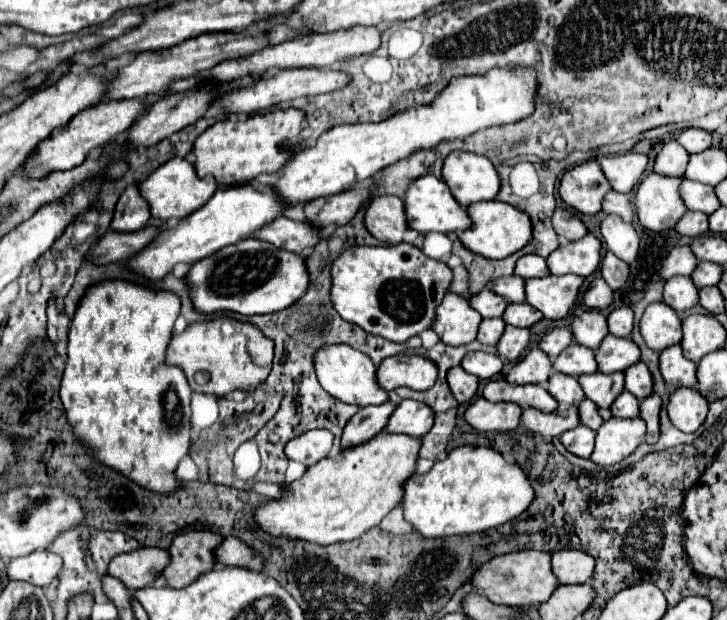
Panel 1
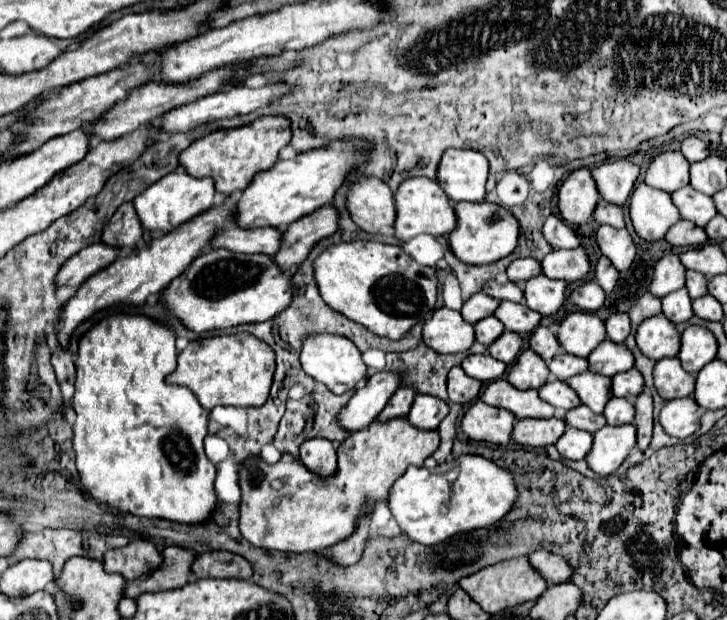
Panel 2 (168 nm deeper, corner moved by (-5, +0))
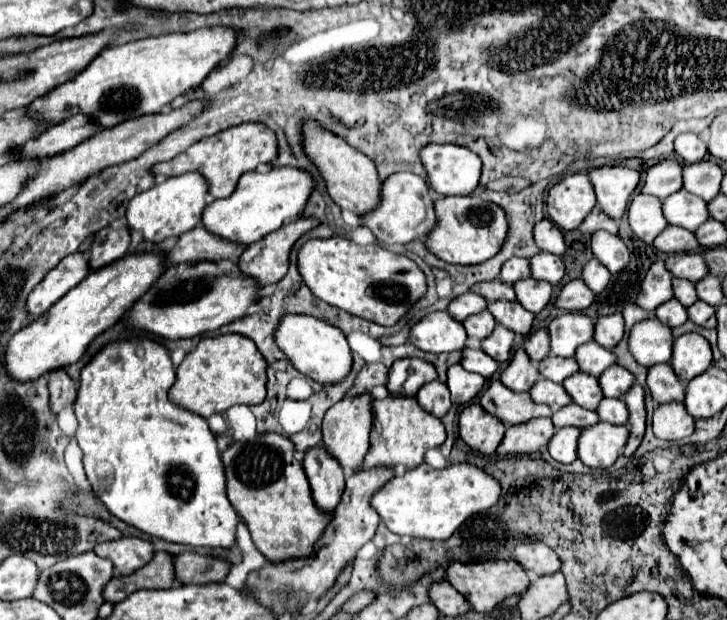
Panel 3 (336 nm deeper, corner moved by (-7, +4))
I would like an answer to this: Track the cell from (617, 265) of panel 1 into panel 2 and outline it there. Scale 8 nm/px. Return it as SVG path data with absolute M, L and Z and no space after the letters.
M602 256L602 258L596 262L594 278L596 278L596 282L600 284L600 288L608 294L608 292L612 292L612 288L614 288L616 282L618 282L618 270L610 264L610 260L606 260L606 258Z

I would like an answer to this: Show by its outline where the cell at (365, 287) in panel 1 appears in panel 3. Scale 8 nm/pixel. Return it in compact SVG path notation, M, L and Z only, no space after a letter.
M332 236L326 240L308 240L298 254L298 270L306 282L306 286L326 304L336 306L340 310L348 310L354 316L376 322L380 326L394 326L428 290L426 274L404 254L390 252L378 244L360 246L342 236Z

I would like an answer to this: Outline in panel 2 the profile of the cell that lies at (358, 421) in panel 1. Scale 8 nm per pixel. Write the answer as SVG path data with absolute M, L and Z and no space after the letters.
M400 386L392 398L388 400L388 404L384 406L384 410L380 412L378 420L390 420L390 418L398 418L398 416L406 416L410 412L410 406L414 402L416 390L412 386Z

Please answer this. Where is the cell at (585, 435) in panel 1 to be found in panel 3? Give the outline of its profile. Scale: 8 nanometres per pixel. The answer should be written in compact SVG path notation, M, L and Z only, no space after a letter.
M560 428L550 444L548 444L548 452L554 460L562 462L562 464L570 464L578 458L578 452L576 452L576 444L578 444L578 436L580 436L580 428Z

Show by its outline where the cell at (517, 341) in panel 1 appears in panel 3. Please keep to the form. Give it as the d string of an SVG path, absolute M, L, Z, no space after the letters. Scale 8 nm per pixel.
M498 324L496 330L488 338L482 340L482 350L490 354L496 362L506 364L512 354L512 344L514 344L514 332Z

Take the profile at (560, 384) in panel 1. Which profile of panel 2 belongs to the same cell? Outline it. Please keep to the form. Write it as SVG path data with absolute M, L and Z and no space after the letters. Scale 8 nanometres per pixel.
M548 380L548 382L538 390L538 394L540 394L542 400L546 400L546 402L550 402L554 408L558 408L558 412L566 412L566 410L570 410L570 408L574 408L574 406L580 404L576 392L570 390L568 384L562 382L562 380Z

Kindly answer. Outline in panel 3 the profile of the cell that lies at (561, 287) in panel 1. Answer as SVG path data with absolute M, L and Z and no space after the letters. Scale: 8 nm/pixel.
M536 278L518 280L514 284L514 290L516 290L518 302L534 314L544 310L552 298L552 286L546 284L546 280L536 280Z

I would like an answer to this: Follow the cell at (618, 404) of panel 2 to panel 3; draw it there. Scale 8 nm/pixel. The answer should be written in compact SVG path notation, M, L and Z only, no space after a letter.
M604 398L596 412L602 422L610 422L610 424L626 424L628 422L628 408L624 408L624 400Z

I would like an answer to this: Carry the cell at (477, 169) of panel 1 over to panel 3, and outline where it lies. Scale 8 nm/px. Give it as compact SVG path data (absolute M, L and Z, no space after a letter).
M428 144L422 152L430 188L440 196L470 196L482 176L482 160L458 144Z

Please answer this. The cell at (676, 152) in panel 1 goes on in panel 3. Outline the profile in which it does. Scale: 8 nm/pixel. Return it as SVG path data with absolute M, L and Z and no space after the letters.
M662 160L662 162L654 164L646 172L646 182L644 182L642 192L652 194L660 200L668 198L670 194L678 192L684 186L682 168L684 166L678 160Z

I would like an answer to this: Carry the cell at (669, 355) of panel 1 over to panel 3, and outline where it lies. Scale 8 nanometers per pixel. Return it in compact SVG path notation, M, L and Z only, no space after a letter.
M668 362L648 368L648 390L654 402L658 404L684 400L684 384L680 382L680 378L676 376L676 372Z

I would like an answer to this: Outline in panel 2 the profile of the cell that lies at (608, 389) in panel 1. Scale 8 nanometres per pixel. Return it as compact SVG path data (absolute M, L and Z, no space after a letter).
M584 372L566 380L566 384L578 394L580 402L586 404L594 414L602 414L606 402L610 400L610 378L598 376L594 372Z

